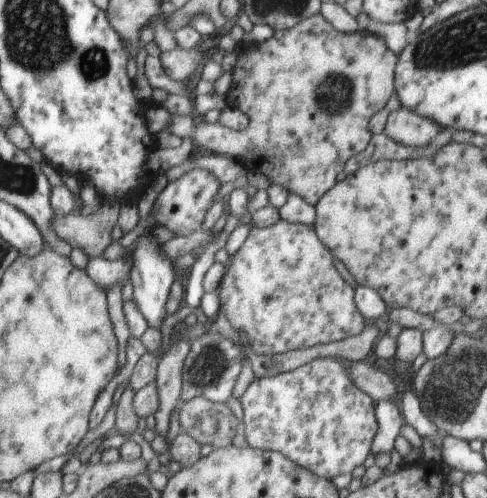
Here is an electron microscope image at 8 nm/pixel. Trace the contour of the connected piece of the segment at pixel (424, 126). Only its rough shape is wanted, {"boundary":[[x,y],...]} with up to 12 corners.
{"boundary":[[406,106],[391,112],[388,138],[426,146],[440,132],[430,118]]}

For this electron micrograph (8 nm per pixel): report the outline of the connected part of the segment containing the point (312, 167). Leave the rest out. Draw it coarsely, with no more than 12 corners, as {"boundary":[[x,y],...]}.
{"boundary":[[321,12],[238,44],[237,131],[166,130],[315,206],[368,146],[398,55]]}

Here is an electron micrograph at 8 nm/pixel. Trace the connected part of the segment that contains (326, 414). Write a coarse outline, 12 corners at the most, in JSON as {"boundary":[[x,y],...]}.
{"boundary":[[339,358],[255,378],[248,444],[328,480],[364,464],[376,402]]}

